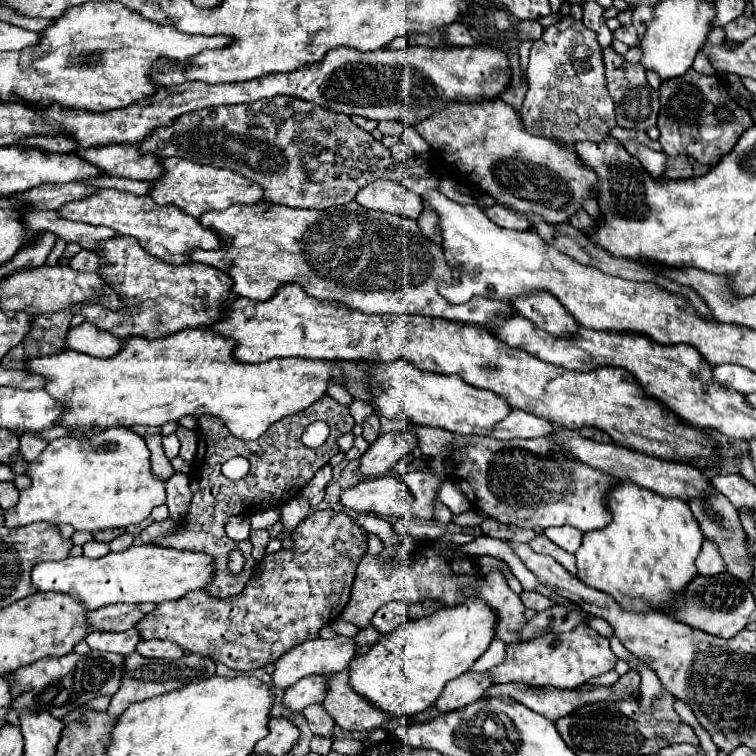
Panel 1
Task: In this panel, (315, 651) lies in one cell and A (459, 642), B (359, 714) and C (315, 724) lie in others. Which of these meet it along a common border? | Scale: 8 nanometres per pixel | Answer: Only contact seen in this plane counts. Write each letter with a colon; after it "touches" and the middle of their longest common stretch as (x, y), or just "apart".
A: touches (349, 660)
B: touches (337, 671)
C: apart

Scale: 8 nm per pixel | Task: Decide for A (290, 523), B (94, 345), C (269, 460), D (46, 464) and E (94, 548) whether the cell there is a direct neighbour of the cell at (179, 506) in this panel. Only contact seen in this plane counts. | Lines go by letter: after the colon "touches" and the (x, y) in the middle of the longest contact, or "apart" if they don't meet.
A: apart
B: apart
C: touches (191, 497)
D: touches (165, 492)
E: apart

